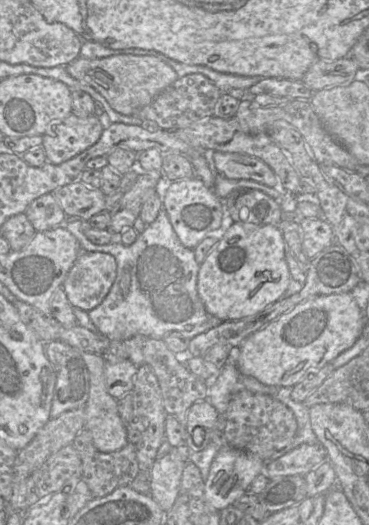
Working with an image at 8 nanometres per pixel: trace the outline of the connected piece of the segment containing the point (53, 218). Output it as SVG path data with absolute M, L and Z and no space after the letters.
M53 193L33 200L25 214L36 231L50 230L63 224L65 226L67 218Z

